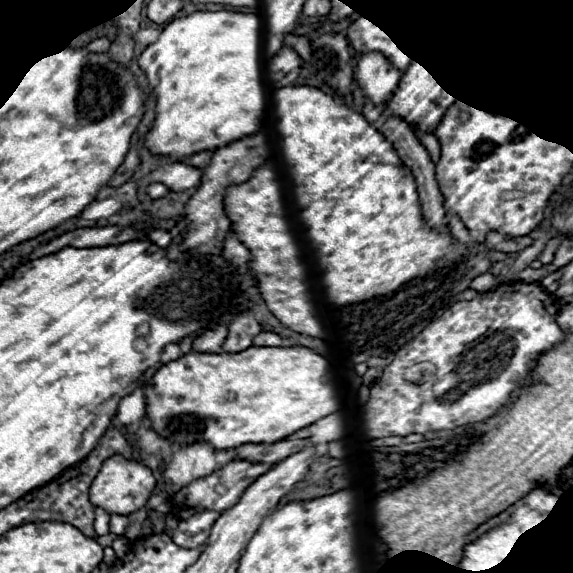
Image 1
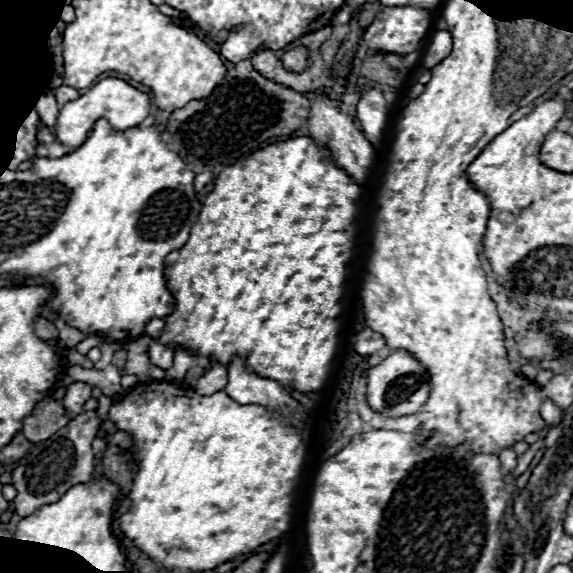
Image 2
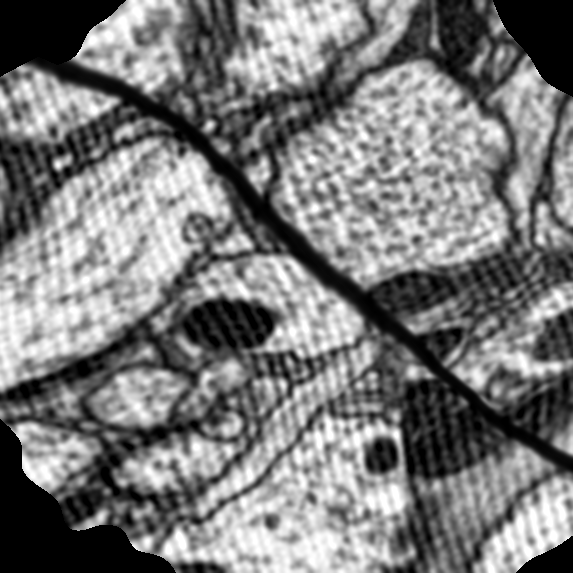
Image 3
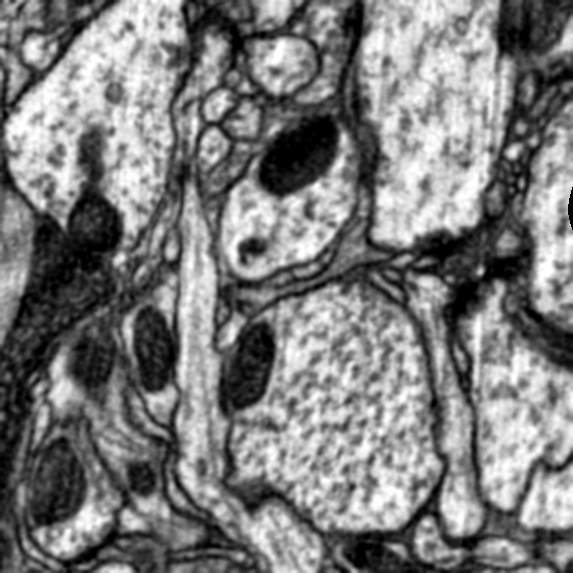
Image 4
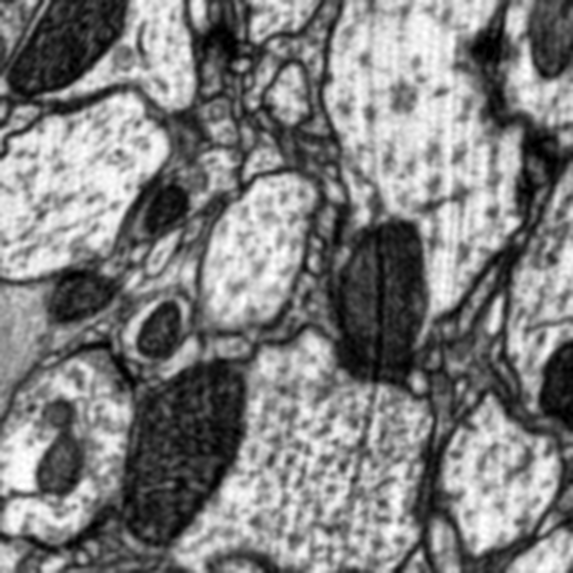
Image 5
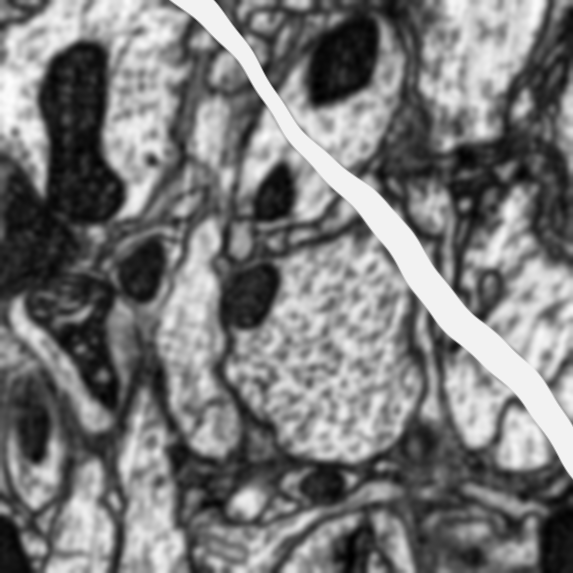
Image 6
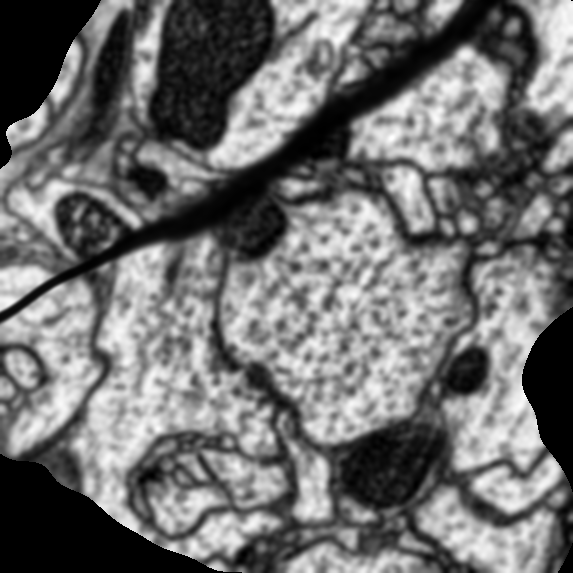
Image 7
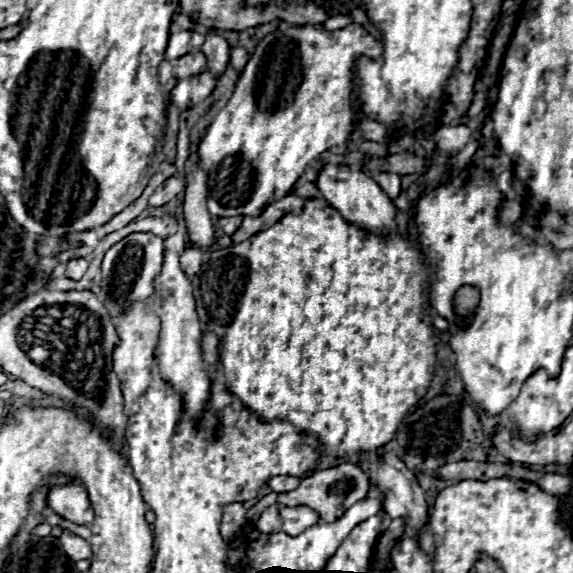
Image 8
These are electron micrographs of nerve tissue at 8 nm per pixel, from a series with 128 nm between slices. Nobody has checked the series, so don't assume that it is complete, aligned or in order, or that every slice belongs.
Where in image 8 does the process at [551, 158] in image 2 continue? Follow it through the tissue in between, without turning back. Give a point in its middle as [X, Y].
[70, 501]

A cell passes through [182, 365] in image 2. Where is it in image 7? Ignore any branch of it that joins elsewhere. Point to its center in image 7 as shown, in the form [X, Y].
[468, 224]

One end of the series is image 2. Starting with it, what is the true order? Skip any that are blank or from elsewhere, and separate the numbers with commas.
2, 7, 8, 6, 4, 3, 1, 5

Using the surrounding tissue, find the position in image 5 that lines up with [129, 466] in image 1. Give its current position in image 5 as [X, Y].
[292, 109]

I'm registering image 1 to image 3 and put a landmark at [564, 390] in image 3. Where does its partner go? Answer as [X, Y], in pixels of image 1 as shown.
[497, 416]

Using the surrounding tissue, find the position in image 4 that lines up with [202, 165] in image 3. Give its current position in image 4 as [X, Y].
[427, 257]

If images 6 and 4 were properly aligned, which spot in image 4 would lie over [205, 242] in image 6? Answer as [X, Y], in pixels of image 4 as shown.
[201, 279]

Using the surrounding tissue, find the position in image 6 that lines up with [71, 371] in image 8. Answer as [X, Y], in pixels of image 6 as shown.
[59, 324]

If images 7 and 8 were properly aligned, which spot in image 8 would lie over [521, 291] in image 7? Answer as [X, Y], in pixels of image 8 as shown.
[478, 205]

